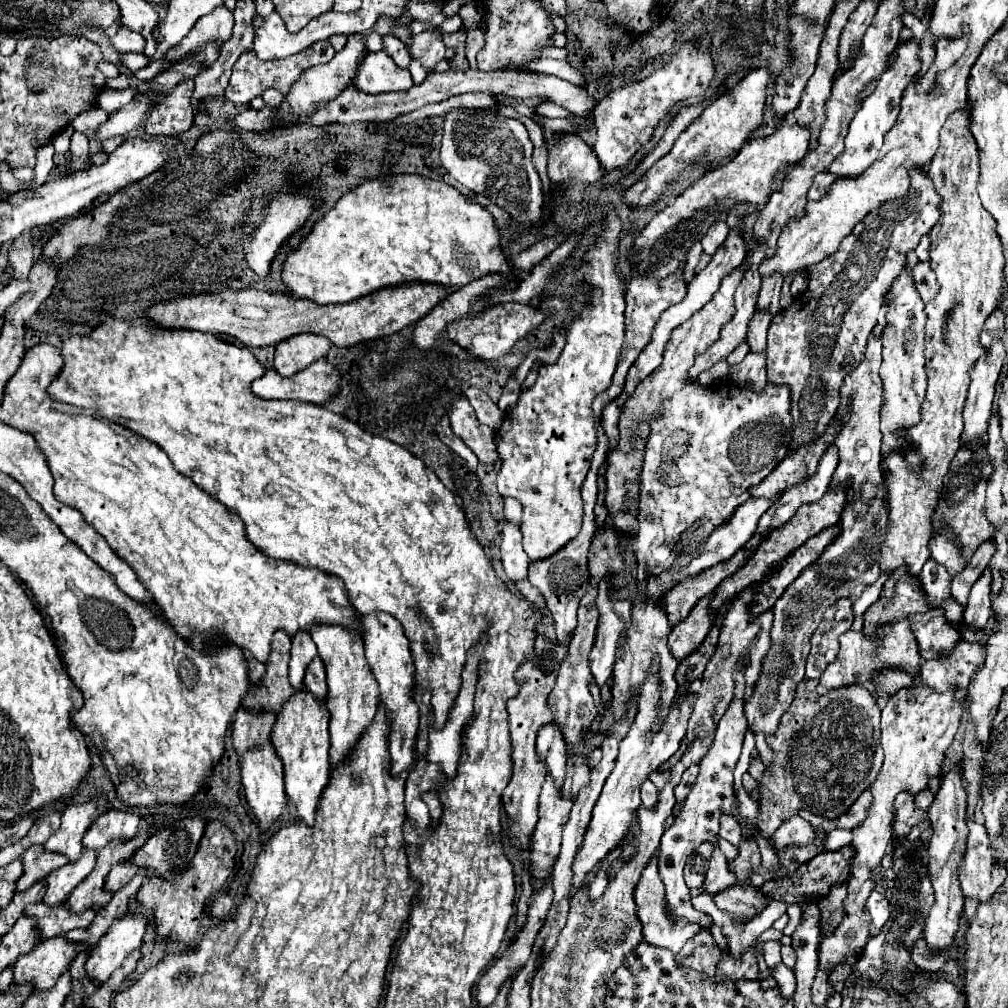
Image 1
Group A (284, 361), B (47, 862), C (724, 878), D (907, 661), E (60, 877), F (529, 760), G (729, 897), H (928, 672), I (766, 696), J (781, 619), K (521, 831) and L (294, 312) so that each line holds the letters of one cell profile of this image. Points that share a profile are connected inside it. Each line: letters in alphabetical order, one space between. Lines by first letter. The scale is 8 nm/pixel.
A
B
C
D
E
F K
G
H
I J
L

